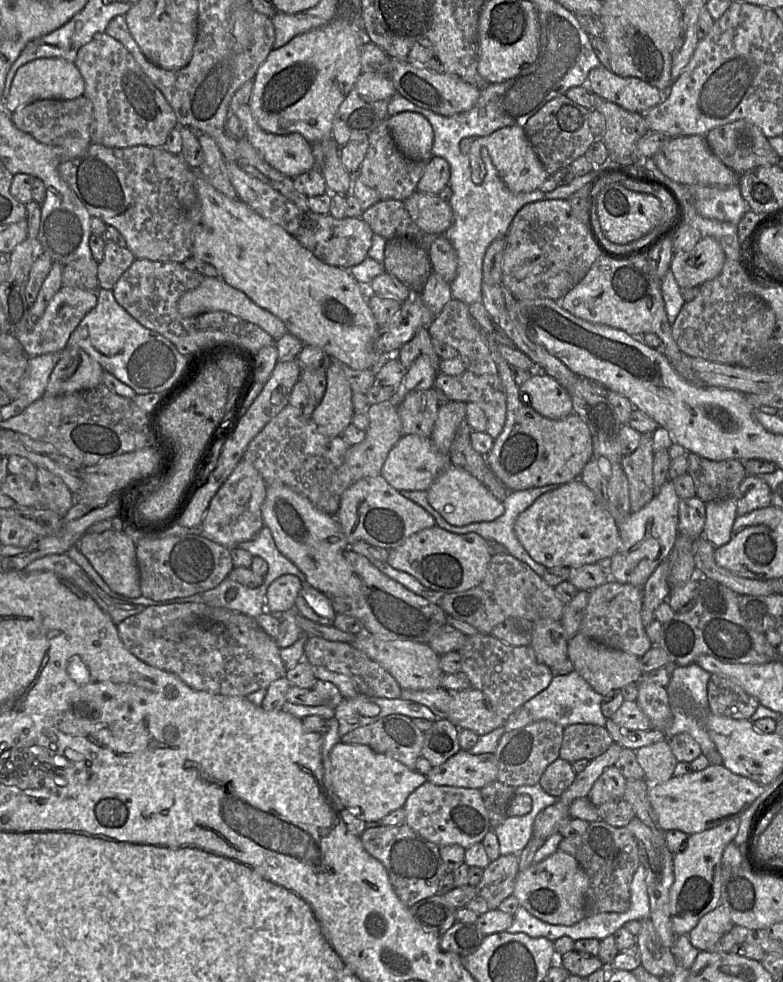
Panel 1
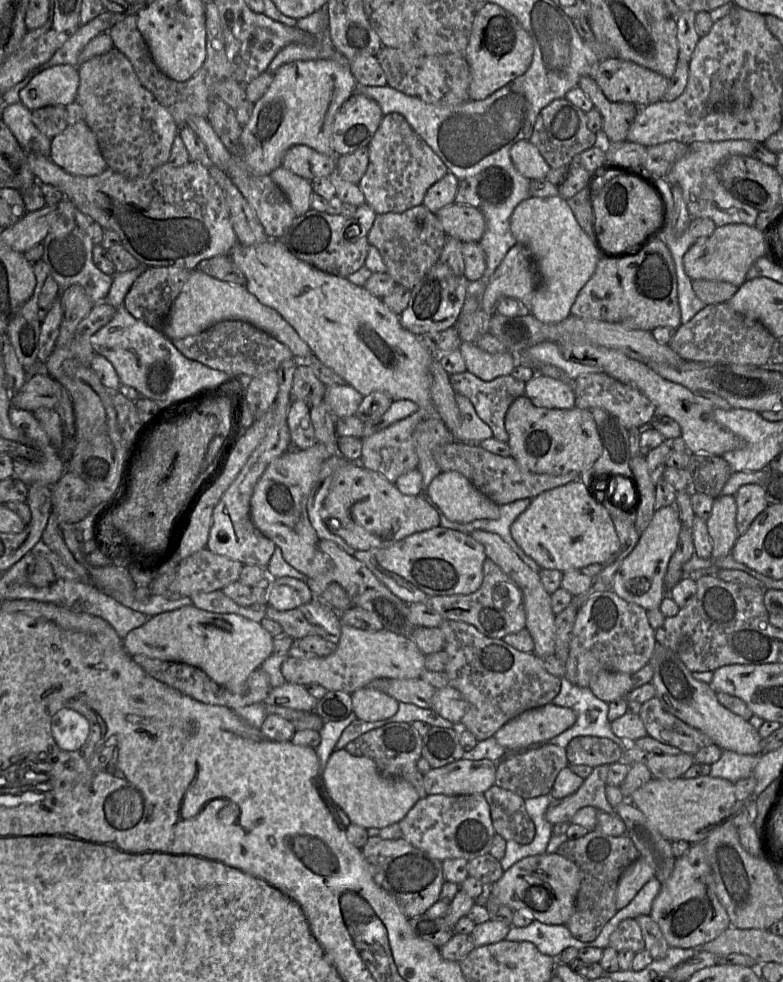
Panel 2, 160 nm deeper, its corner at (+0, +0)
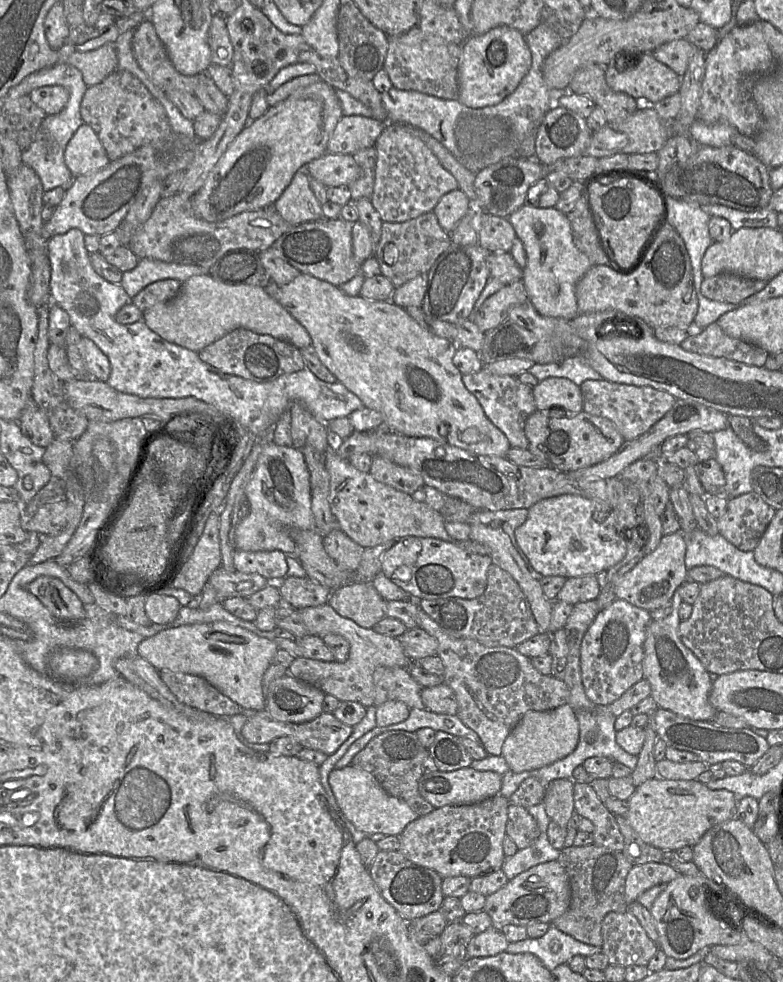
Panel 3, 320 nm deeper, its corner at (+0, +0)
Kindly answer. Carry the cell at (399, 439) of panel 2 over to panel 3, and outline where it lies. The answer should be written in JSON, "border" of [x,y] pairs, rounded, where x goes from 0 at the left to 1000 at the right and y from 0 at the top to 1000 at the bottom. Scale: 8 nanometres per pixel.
{"border":[[[485,464],[475,465],[471,482],[480,490],[522,504],[543,495],[535,483]]]}

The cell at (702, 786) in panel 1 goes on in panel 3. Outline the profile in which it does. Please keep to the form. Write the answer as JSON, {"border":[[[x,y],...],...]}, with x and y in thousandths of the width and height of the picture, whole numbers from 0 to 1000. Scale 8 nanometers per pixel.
{"border":[[[833,792],[815,800],[802,816],[799,835],[826,859],[863,867],[889,860],[914,840],[940,832],[941,815],[930,804],[909,804],[890,794]]]}

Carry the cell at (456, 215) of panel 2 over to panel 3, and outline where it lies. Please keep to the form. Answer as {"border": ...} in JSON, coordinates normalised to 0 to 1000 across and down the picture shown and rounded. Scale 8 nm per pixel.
{"border":[[[621,215],[604,219],[604,231],[610,237],[610,248],[627,257],[651,257],[659,236],[649,222]]]}

